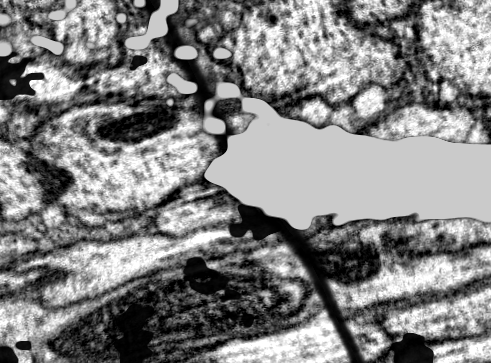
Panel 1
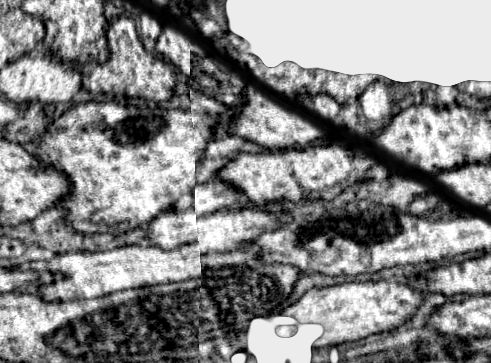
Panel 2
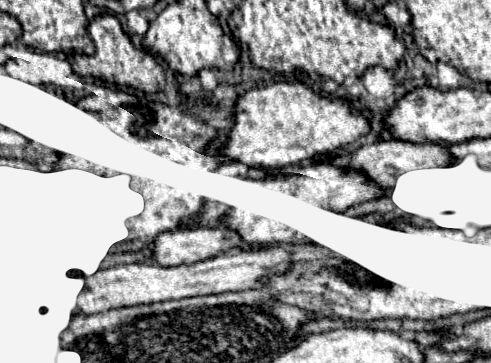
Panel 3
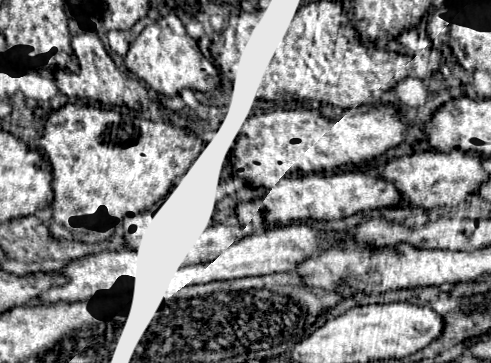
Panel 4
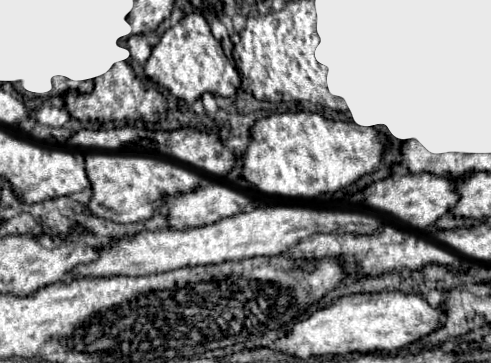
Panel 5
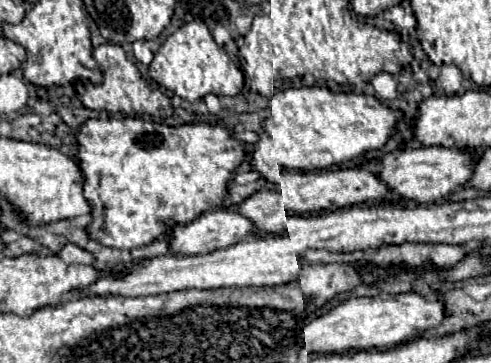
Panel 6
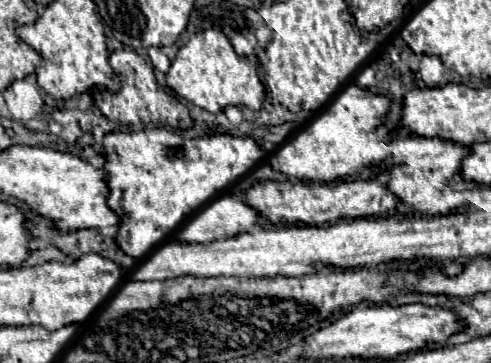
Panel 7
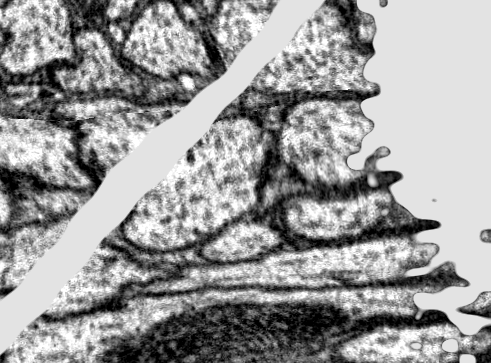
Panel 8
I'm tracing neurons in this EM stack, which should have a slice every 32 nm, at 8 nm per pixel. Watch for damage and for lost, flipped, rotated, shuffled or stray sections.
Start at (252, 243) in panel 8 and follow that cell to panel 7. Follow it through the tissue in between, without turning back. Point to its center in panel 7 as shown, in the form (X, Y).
(219, 217)

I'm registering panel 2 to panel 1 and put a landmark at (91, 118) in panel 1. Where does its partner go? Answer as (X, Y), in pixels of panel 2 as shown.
(89, 119)

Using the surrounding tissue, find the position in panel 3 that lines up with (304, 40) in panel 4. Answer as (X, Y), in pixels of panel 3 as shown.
(296, 4)

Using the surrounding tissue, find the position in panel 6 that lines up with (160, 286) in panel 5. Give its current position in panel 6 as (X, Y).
(158, 307)

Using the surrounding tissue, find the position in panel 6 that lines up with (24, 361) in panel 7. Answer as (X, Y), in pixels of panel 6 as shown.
(0, 347)

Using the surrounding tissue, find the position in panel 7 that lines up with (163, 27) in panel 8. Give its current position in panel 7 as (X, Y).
(213, 59)

